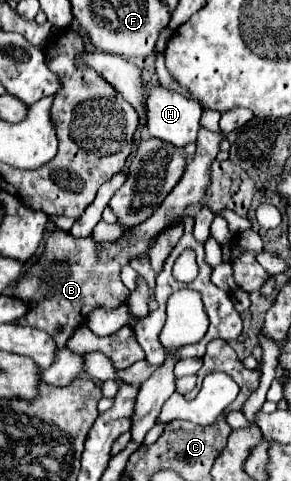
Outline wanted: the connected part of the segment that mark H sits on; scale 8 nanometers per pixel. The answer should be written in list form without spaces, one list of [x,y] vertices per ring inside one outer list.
[[[151,82],[147,88],[147,134],[155,136],[155,138],[163,138],[165,142],[171,142],[179,148],[185,148],[189,142],[197,140],[197,132],[199,132],[199,118],[201,118],[201,106],[197,102],[193,102],[191,98],[185,98],[183,94],[169,90],[161,84]]]

